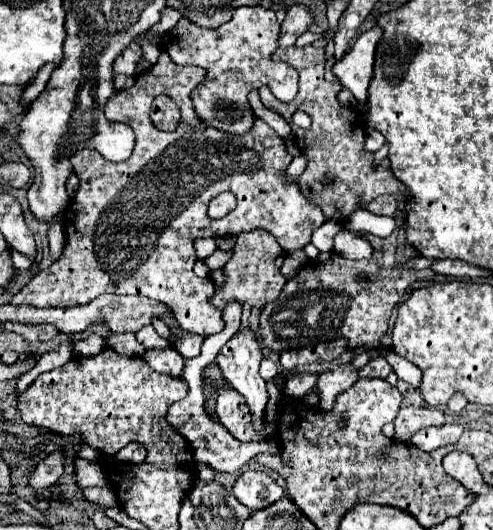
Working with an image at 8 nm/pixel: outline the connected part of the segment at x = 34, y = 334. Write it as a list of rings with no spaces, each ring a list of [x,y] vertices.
[[[24,324],[22,326],[22,336],[28,338],[30,342],[48,342],[56,334],[58,334],[58,330],[54,330],[54,326],[48,326],[48,324],[36,324],[36,326]]]

